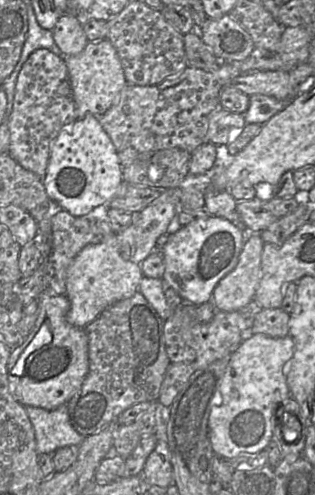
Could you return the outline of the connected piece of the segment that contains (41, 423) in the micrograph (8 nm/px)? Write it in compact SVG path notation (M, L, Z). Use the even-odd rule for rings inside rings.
M67 404L55 410L24 406L33 425L38 455L53 454L66 446L79 446L85 439L72 426Z

